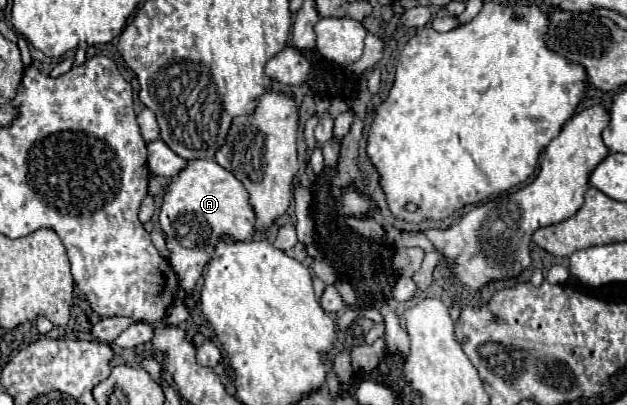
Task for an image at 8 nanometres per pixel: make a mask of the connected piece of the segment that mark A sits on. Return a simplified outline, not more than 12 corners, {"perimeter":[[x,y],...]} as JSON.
{"perimeter":[[192,160],[160,208],[170,266],[192,296],[222,236],[250,240],[242,182]]}

